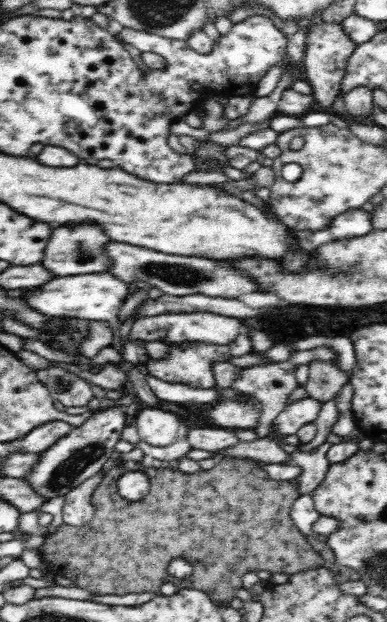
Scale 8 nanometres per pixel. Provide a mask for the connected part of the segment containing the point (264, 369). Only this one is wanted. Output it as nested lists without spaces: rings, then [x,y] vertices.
[[[317,347],[313,350],[298,350],[291,355],[285,362],[278,363],[262,363],[238,368],[236,372],[236,380],[233,388],[237,392],[246,392],[257,397],[262,402],[262,415],[260,418],[260,426],[255,429],[256,439],[267,437],[270,432],[271,422],[277,418],[277,415],[286,407],[285,402],[291,392],[296,388],[295,368],[297,364],[307,364],[311,360],[326,360],[335,365],[335,351],[327,349],[327,347]]]

